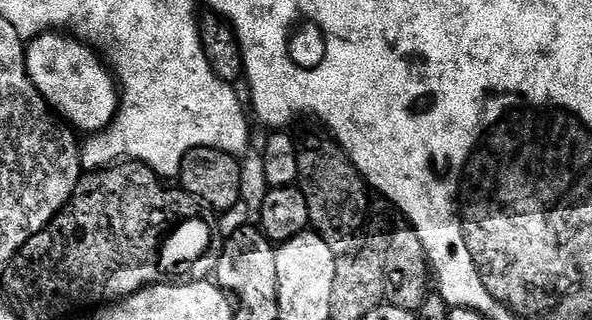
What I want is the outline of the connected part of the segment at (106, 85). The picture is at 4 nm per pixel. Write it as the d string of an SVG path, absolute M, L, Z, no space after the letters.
M42 33L26 45L29 77L47 104L59 116L64 115L63 120L77 132L98 134L107 130L119 113L120 89L115 74L90 46L62 33Z

